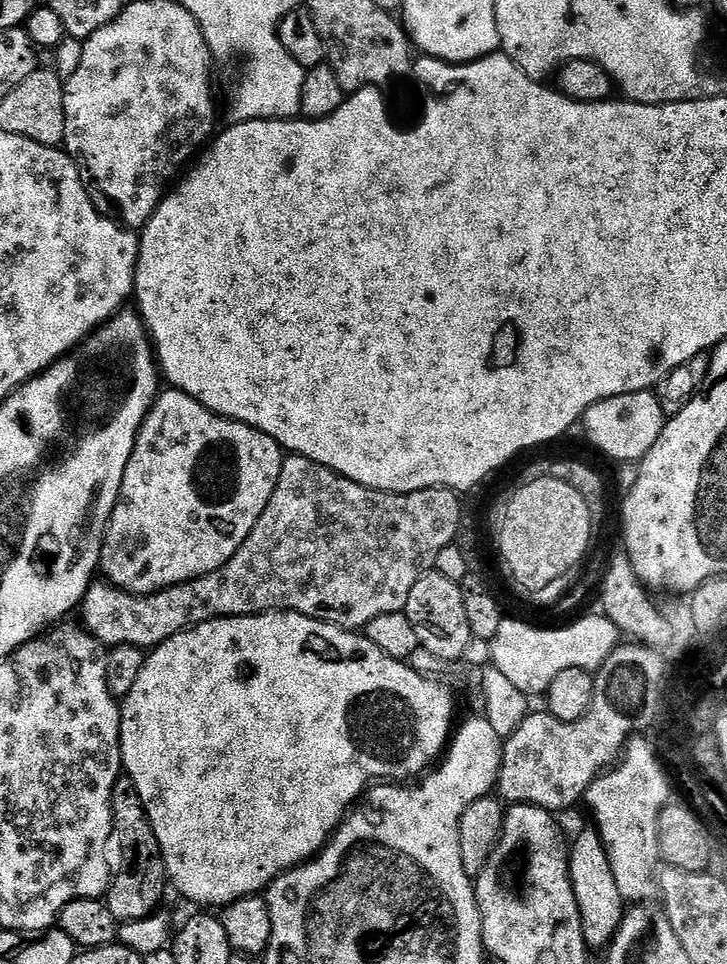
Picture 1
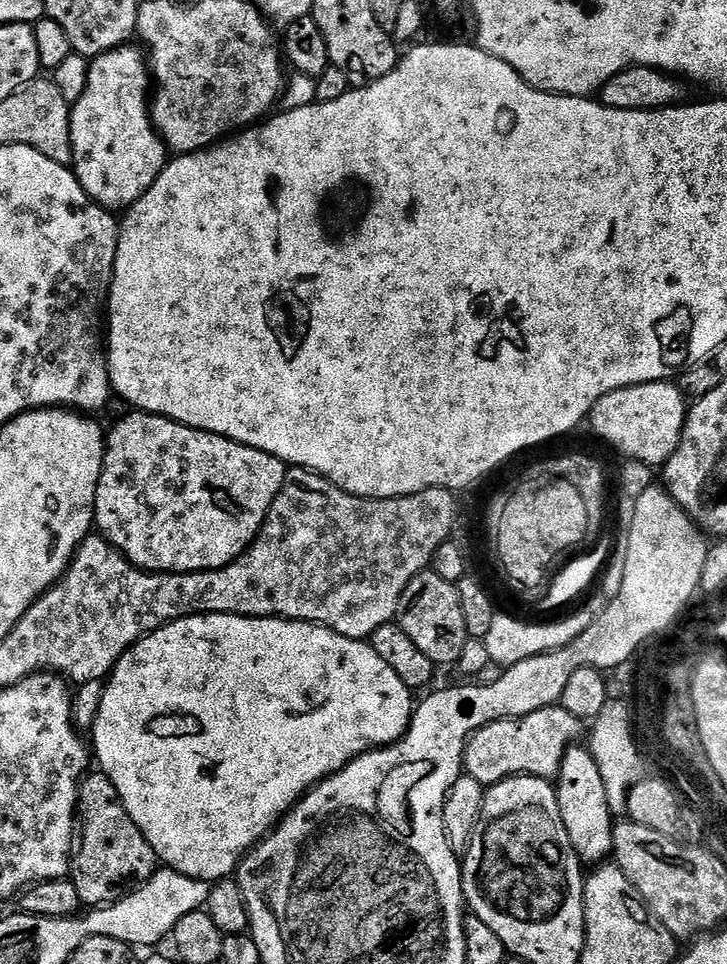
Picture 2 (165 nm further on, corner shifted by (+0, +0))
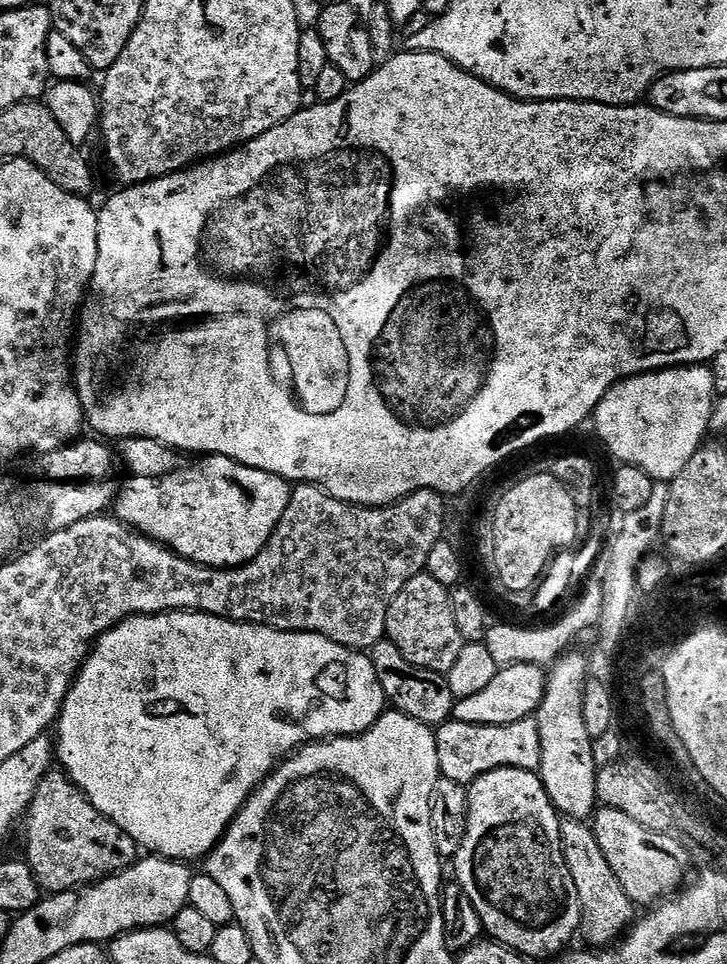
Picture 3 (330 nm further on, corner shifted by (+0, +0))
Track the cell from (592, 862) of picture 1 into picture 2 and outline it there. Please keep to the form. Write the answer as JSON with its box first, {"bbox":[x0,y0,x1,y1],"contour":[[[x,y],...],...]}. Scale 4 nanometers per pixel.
{"bbox":[554,746,614,865],"contour":[[[573,746],[565,752],[560,763],[560,773],[557,774],[554,787],[558,798],[558,810],[562,814],[562,826],[566,826],[566,834],[572,843],[572,849],[585,865],[599,865],[612,856],[612,829],[614,817],[606,802],[606,788],[602,786],[602,776],[598,774],[598,766],[594,762],[591,751],[587,747]]]}

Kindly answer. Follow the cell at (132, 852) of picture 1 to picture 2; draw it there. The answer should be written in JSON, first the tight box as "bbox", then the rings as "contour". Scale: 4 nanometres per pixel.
{"bbox":[70,770,158,909],"contour":[[[99,770],[85,775],[80,782],[78,824],[82,831],[72,858],[70,879],[78,890],[81,905],[94,909],[115,904],[141,888],[158,870],[150,842],[146,842],[142,830],[134,826],[130,814],[120,805],[120,795],[110,778]]]}

